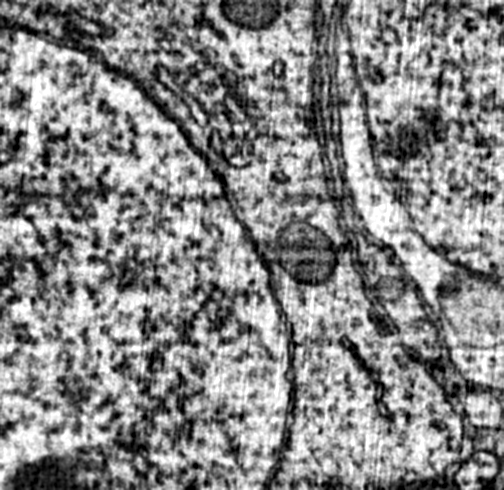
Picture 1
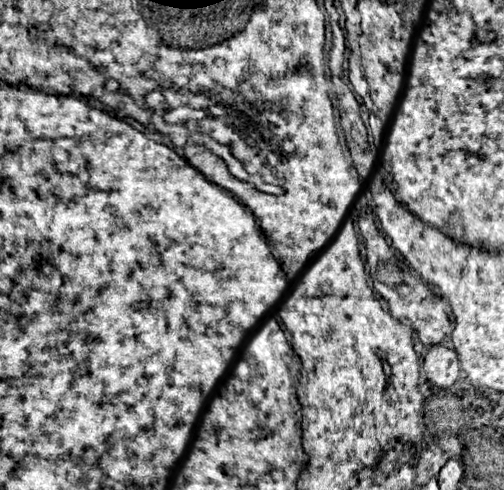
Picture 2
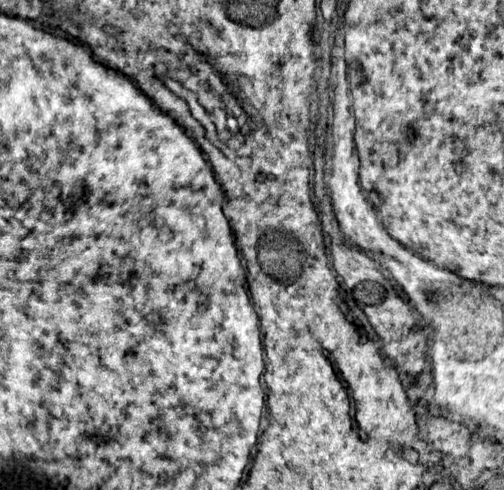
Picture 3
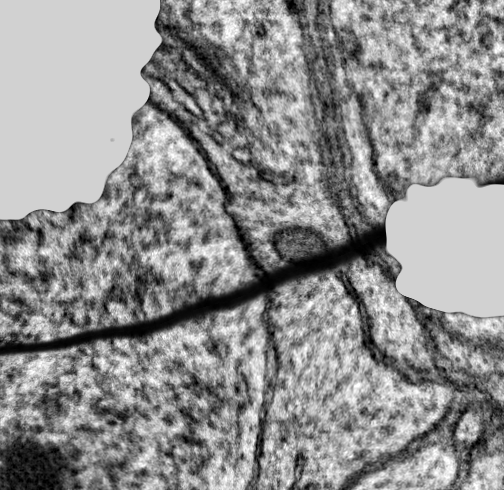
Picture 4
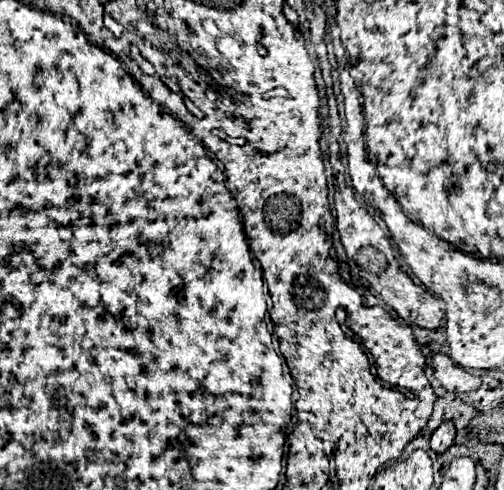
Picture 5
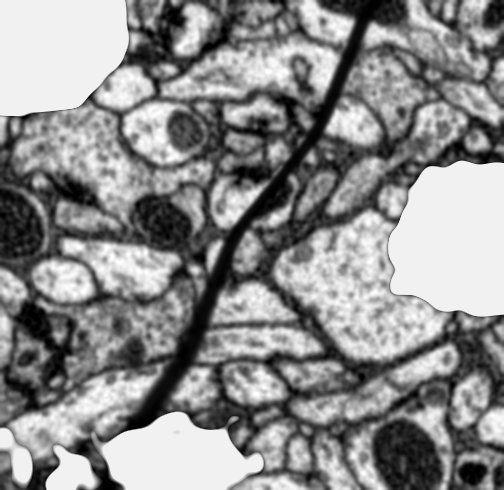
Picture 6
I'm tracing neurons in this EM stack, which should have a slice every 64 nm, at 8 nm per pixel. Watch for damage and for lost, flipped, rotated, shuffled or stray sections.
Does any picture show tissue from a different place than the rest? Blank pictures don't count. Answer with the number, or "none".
6

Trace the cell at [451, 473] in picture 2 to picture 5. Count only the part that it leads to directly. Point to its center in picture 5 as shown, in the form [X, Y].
[442, 438]

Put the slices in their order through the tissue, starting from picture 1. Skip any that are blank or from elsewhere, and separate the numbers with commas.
1, 3, 4, 5, 2

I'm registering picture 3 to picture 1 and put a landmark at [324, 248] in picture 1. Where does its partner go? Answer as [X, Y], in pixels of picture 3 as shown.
[300, 250]

